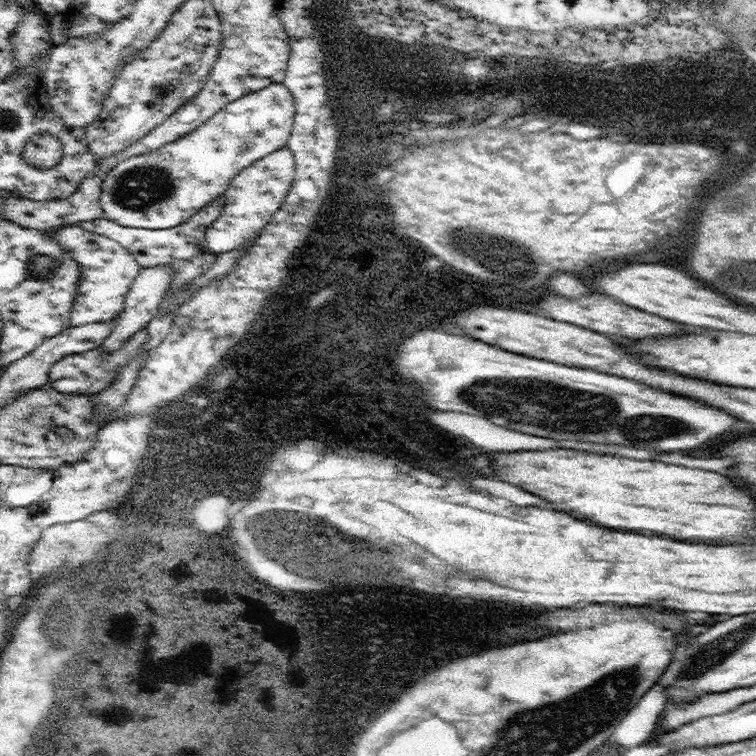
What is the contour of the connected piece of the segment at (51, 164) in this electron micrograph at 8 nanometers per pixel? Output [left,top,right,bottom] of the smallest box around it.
[21,134,63,168]

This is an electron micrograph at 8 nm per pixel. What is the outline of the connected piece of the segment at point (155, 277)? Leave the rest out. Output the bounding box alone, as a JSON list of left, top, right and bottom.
[99,266,175,354]

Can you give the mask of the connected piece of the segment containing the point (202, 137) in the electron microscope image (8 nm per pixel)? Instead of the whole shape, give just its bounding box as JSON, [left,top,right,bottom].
[99,84,295,230]

